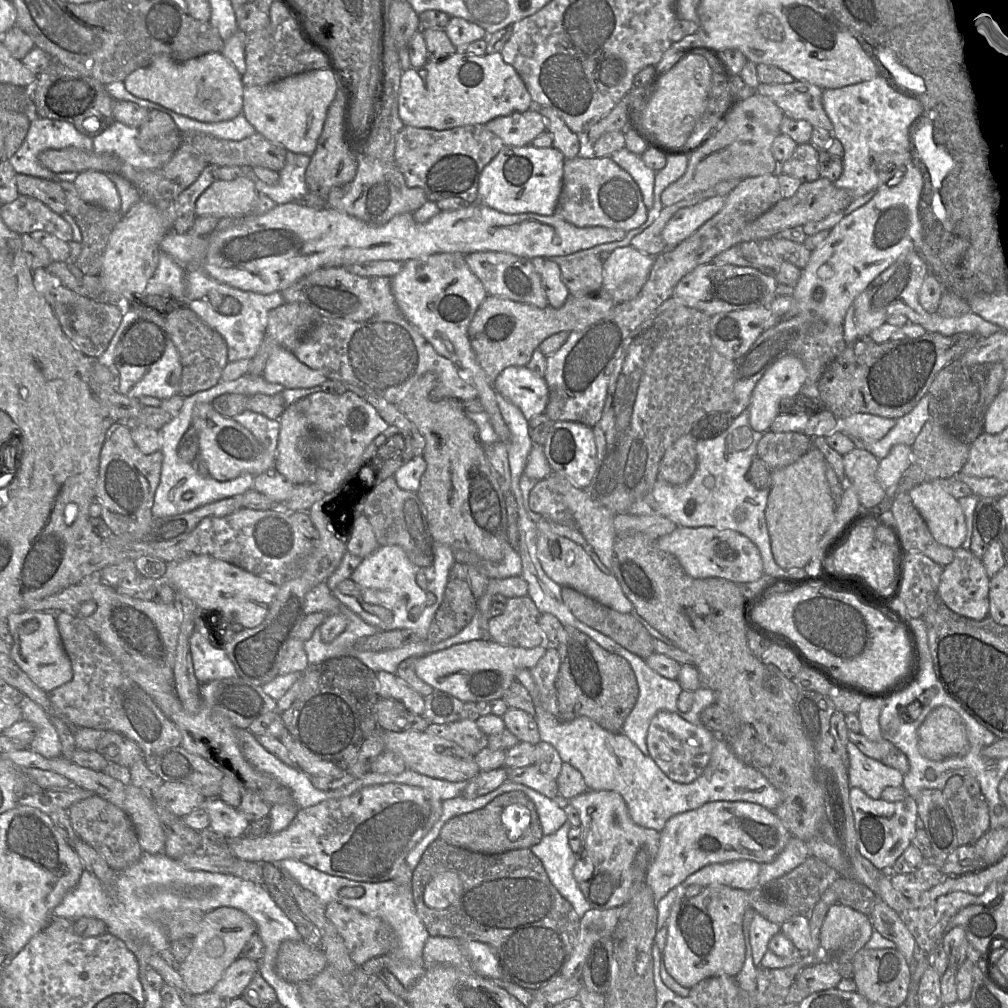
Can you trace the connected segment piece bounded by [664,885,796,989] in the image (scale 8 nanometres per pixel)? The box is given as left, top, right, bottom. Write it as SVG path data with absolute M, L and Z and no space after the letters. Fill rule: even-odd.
M711 885L693 898L686 898L681 893L671 908L667 923L664 965L669 975L688 989L709 977L735 977L745 959L743 917L748 909L780 925L796 915L790 907L769 899L760 887L747 891Z

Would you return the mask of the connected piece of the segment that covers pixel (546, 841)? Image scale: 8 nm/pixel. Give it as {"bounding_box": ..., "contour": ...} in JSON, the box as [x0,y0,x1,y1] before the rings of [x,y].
{"bounding_box":[530,819,592,918],"contour":[[[567,819],[558,831],[544,835],[541,841],[530,849],[541,860],[552,884],[581,918],[592,907],[573,876],[577,854],[572,851],[568,841],[571,827]]]}

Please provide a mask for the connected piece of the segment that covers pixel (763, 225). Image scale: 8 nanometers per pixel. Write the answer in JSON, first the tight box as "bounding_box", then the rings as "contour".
{"bounding_box":[751,177,856,239],"contour":[[[819,177],[813,182],[803,182],[791,198],[783,198],[771,209],[751,223],[757,239],[779,237],[783,230],[820,221],[832,214],[844,211],[856,198],[849,190],[838,188],[827,178]]]}

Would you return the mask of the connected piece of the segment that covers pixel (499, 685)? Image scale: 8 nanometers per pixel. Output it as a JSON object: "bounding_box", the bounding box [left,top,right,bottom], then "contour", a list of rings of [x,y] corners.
{"bounding_box":[415,638,546,702],"contour":[[[490,638],[472,640],[419,657],[415,664],[415,672],[435,690],[449,693],[460,700],[491,702],[502,698],[516,680],[515,673],[518,669],[533,668],[546,650],[546,645],[521,648],[499,644]]]}

